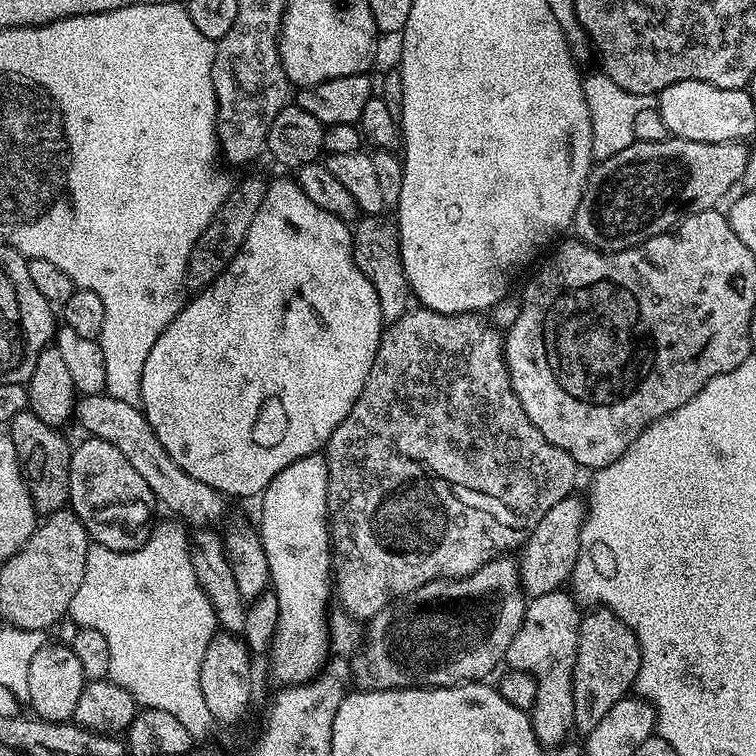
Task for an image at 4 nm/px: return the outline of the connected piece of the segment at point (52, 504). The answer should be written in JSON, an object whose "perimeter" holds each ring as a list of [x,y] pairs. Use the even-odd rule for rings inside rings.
{"perimeter":[[[30,410],[19,412],[10,421],[12,445],[20,457],[20,467],[24,481],[28,483],[32,504],[40,514],[57,512],[59,508],[68,504],[72,448],[62,433],[60,428],[42,422],[42,418],[38,418]]]}

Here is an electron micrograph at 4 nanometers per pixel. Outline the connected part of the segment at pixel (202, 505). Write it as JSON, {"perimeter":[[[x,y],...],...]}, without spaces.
{"perimeter":[[[107,394],[81,395],[74,404],[74,420],[85,428],[88,436],[102,438],[102,442],[110,442],[110,446],[122,450],[126,462],[130,462],[130,466],[142,474],[146,486],[150,486],[157,501],[163,507],[165,504],[174,515],[181,516],[176,518],[189,520],[195,526],[212,526],[215,520],[223,518],[225,497],[206,486],[206,482],[192,480],[177,466],[174,458],[166,454],[162,442],[158,442],[150,422],[137,405],[122,402]]]}

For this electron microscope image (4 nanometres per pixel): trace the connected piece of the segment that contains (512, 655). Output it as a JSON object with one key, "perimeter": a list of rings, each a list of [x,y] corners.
{"perimeter":[[[567,591],[531,597],[524,609],[522,626],[518,626],[518,634],[514,634],[514,642],[510,642],[506,657],[509,669],[522,670],[536,680],[536,700],[532,703],[530,715],[538,742],[548,750],[555,750],[565,743],[569,739],[568,728],[573,727],[572,675],[578,654],[581,619],[581,605],[575,595]]]}

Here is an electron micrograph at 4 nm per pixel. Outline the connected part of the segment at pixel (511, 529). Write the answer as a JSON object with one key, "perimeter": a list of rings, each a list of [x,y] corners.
{"perimeter":[[[416,306],[405,312],[402,318],[387,325],[380,337],[380,345],[378,346],[378,354],[374,358],[374,366],[362,386],[362,394],[358,394],[358,402],[354,402],[350,414],[340,423],[338,430],[334,430],[332,437],[328,439],[326,445],[326,459],[328,461],[328,515],[330,517],[330,539],[332,542],[334,592],[338,600],[340,596],[339,607],[361,622],[371,621],[373,616],[377,616],[392,601],[400,599],[401,596],[410,595],[411,592],[418,590],[423,584],[430,583],[431,580],[457,580],[466,574],[474,574],[474,570],[486,566],[486,562],[497,560],[499,556],[511,553],[513,551],[511,548],[519,549],[524,541],[528,539],[528,535],[534,530],[534,526],[538,526],[538,522],[542,522],[542,518],[546,515],[546,510],[551,510],[558,502],[562,502],[567,496],[573,495],[574,489],[572,487],[576,484],[578,465],[574,462],[574,458],[570,458],[570,454],[566,454],[566,450],[546,442],[546,438],[542,436],[542,430],[538,430],[538,426],[534,426],[534,422],[530,422],[530,418],[526,416],[526,410],[522,410],[522,402],[518,402],[518,396],[514,394],[512,389],[508,367],[504,361],[504,336],[501,329],[493,328],[491,323],[485,321],[483,324],[480,320],[483,319],[471,312],[460,312],[456,316],[447,316],[423,306]]]}

